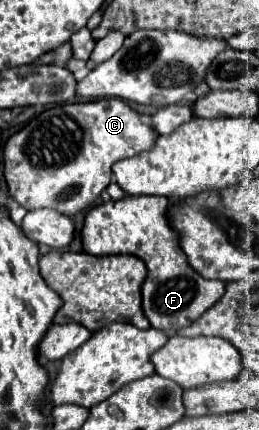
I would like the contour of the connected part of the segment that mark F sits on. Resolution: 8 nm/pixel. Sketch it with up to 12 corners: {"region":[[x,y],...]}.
{"region":[[126,195],[86,215],[92,255],[146,263],[152,327],[190,325],[226,293],[182,255],[174,201]]}

